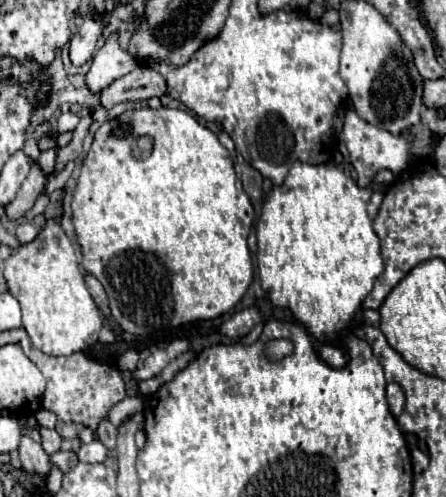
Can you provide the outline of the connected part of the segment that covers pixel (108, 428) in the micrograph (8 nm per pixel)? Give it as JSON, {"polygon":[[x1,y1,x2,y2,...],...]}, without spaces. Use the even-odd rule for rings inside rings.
{"polygon":[[104,420,104,424,100,424,96,436,106,448,110,448,110,450,116,448,116,428,110,424,110,420]]}

